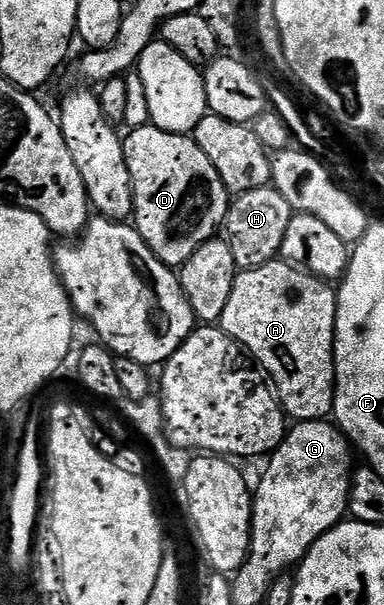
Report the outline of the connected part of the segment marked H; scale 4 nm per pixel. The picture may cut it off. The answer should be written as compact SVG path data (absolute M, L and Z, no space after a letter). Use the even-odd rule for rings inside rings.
M272 185L253 188L253 192L245 192L238 195L228 205L225 223L225 237L229 248L233 248L233 260L235 261L236 271L261 268L265 264L276 261L283 253L285 232L289 229L289 220L292 216L293 211L289 200L285 200L285 196L281 196L281 192L277 192Z

